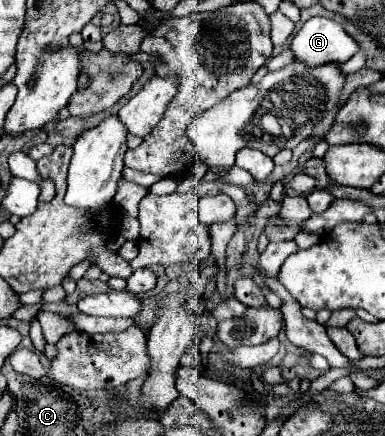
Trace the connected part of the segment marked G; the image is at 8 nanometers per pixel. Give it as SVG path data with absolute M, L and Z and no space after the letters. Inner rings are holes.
M311 17L309 21L303 23L303 27L293 35L291 49L295 53L295 59L307 63L307 65L323 65L323 63L345 63L349 61L357 51L359 45L357 41L343 29L341 23L329 19L329 17Z

